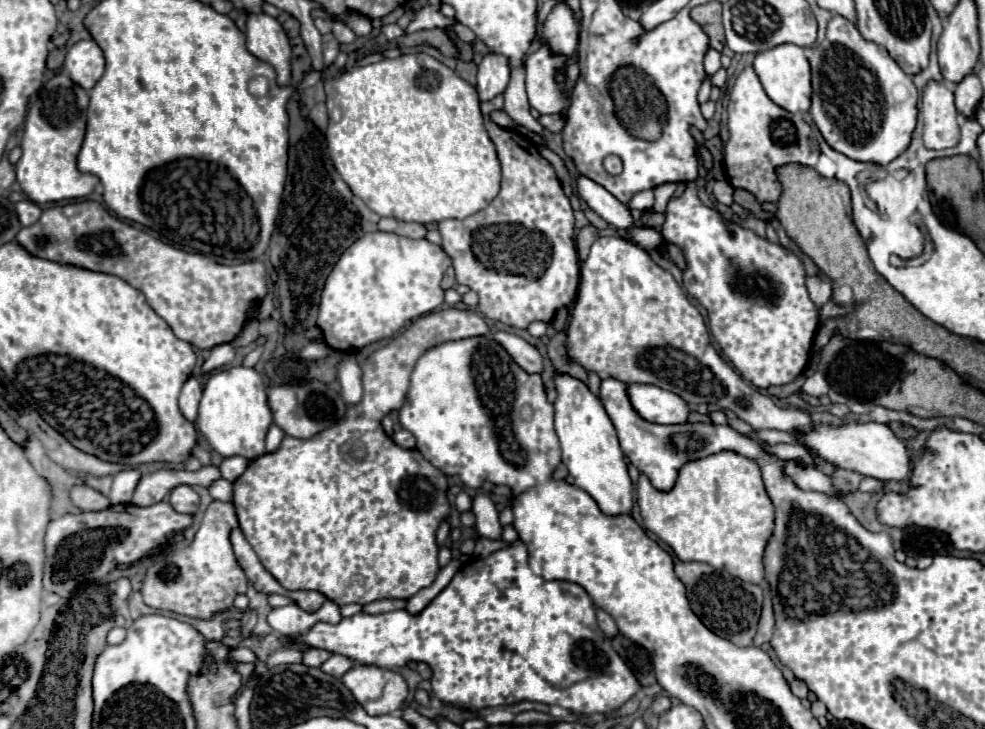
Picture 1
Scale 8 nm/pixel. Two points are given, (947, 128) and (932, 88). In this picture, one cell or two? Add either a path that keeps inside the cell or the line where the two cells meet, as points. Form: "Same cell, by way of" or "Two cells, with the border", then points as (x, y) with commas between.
Same cell, by way of (941, 114)

